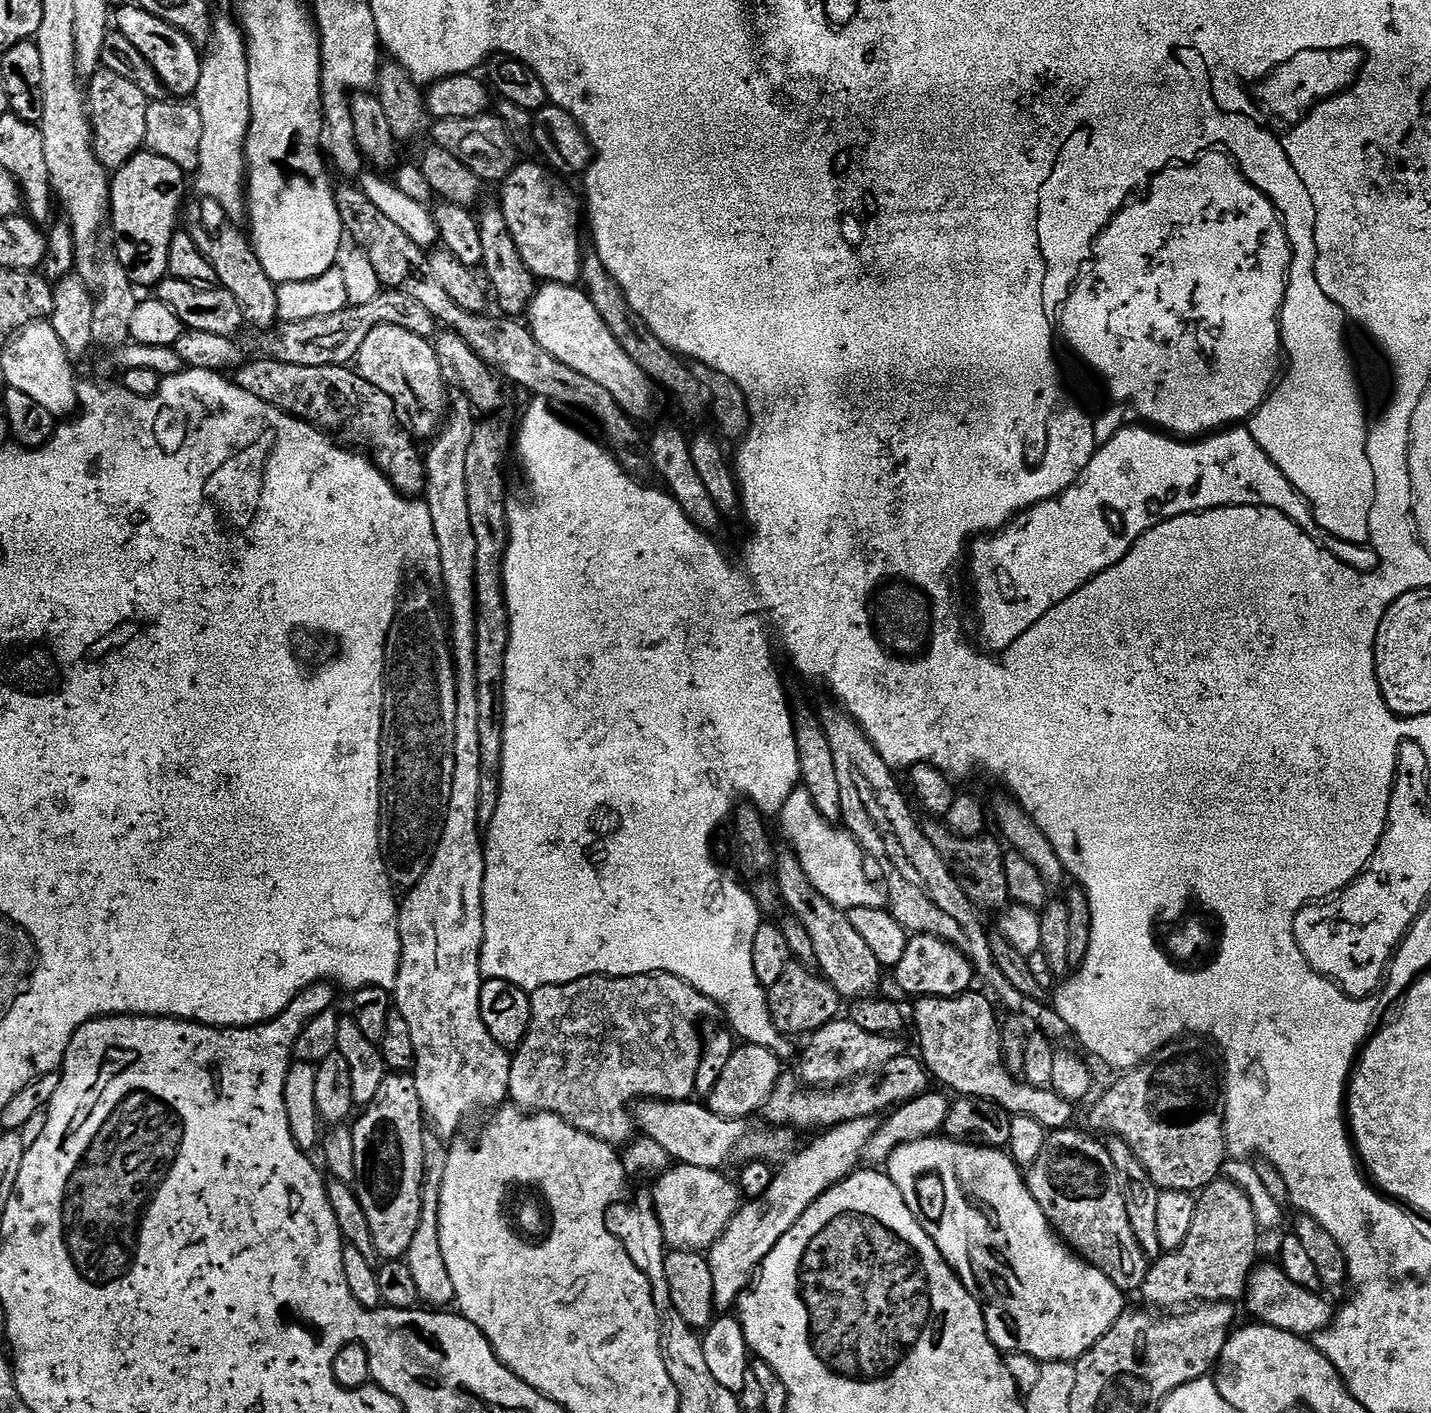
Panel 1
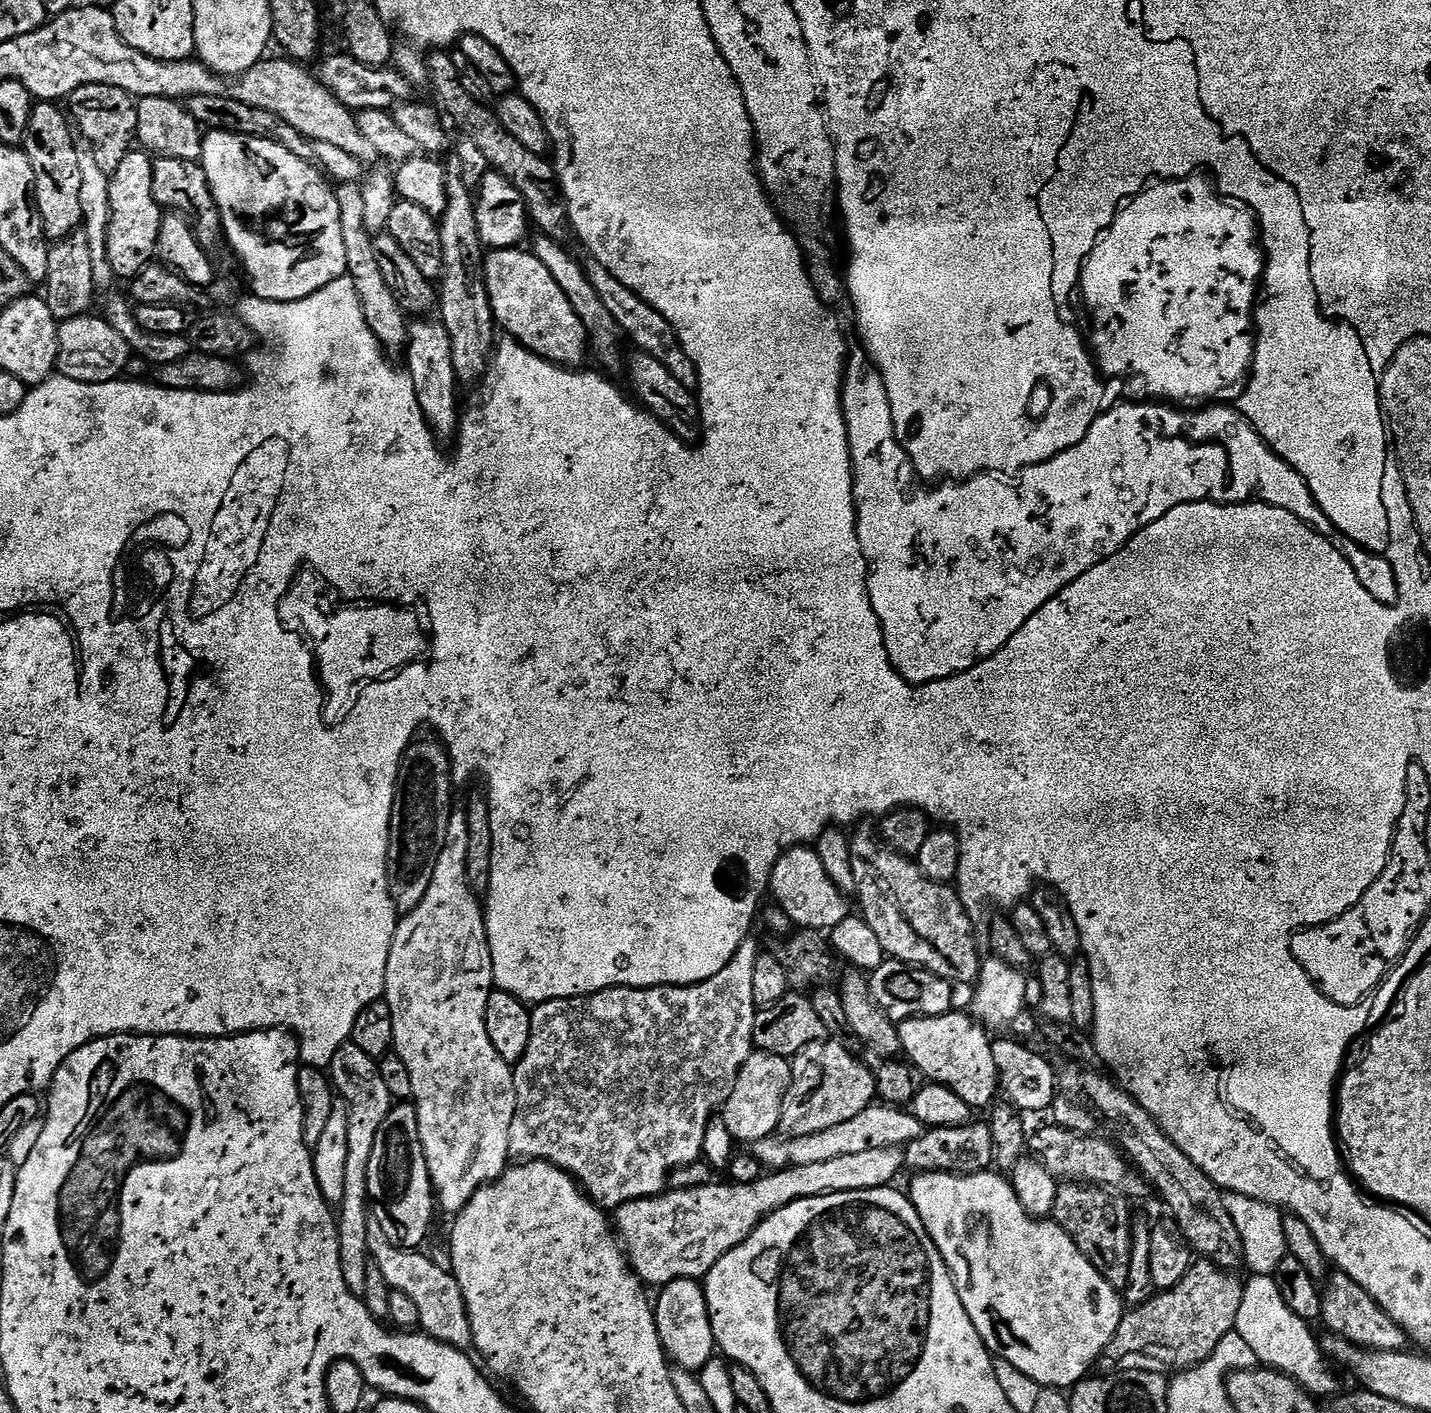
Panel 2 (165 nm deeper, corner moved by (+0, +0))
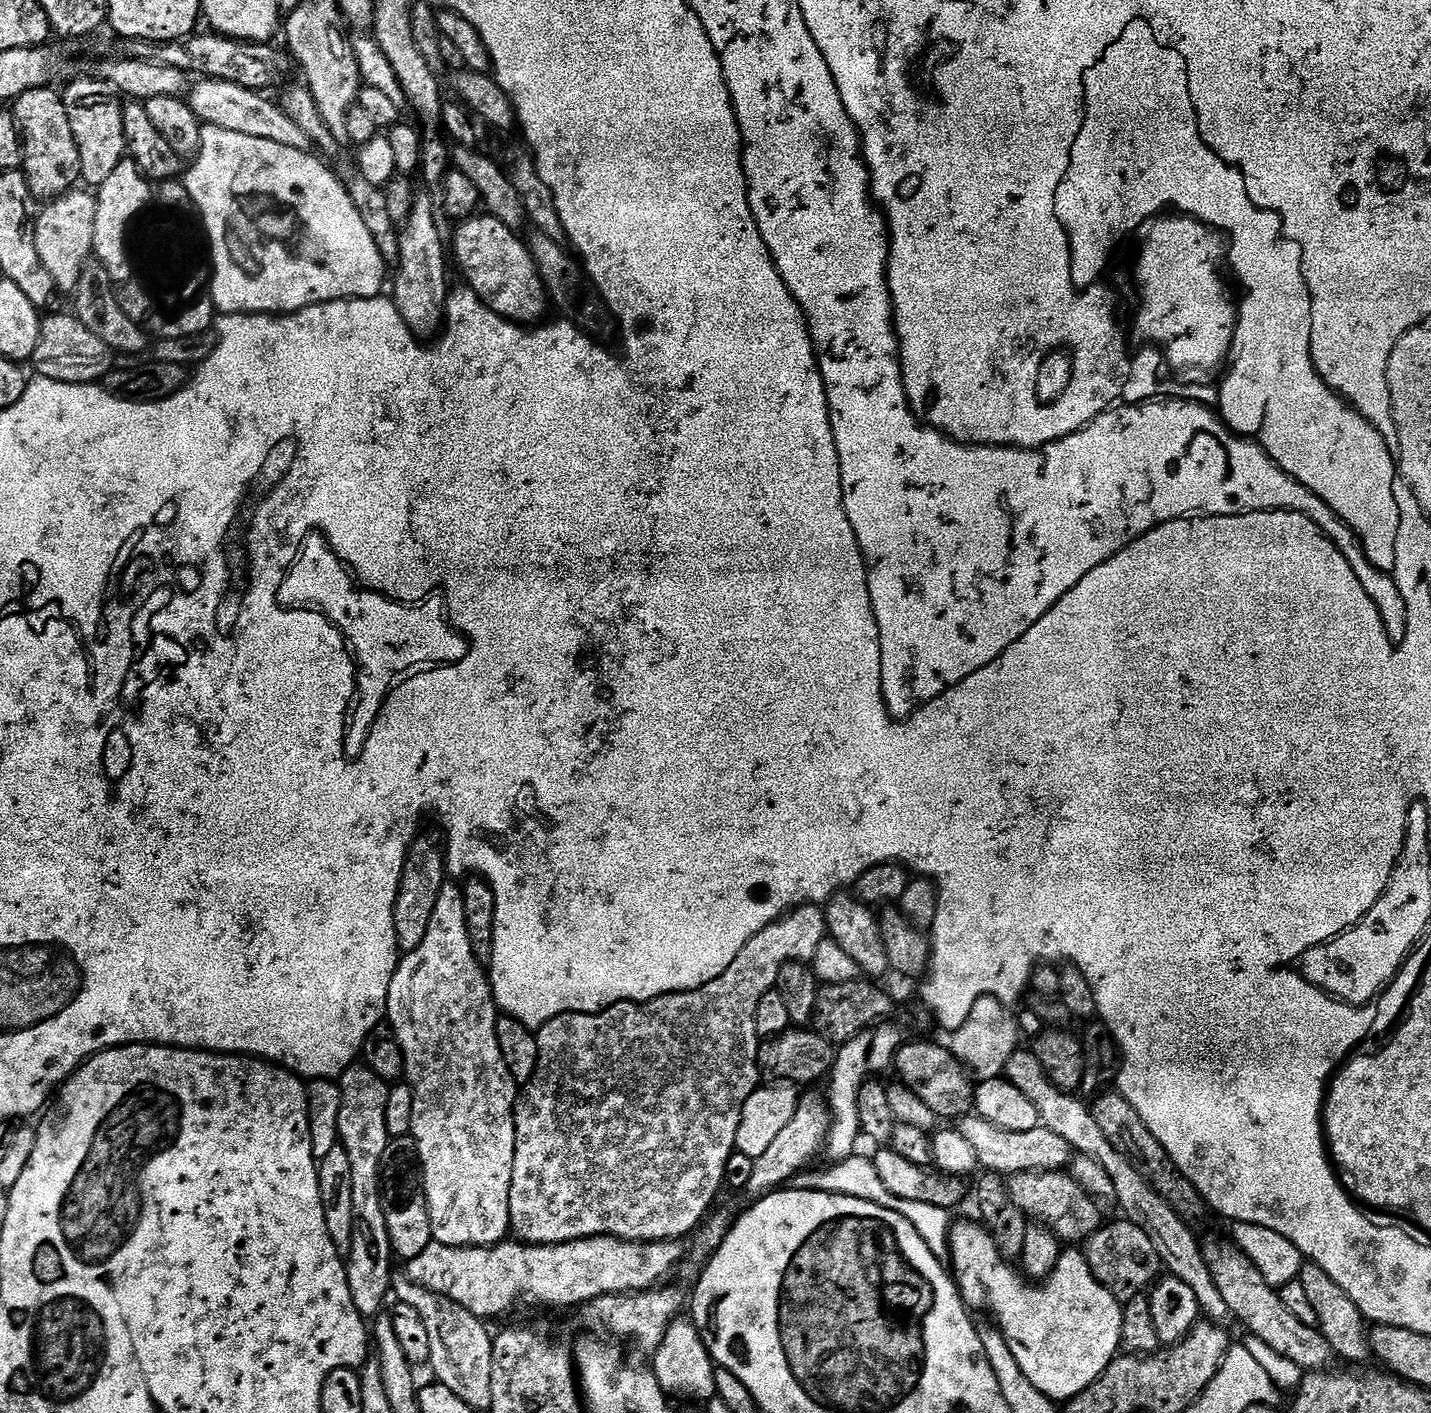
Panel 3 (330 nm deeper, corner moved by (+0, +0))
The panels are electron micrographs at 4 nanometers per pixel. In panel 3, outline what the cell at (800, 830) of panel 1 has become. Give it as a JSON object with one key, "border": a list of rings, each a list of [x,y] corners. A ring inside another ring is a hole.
{"border":[[[819,907],[793,908],[787,916],[781,916],[766,926],[730,962],[730,966],[718,978],[706,982],[701,988],[689,992],[672,992],[653,1000],[611,1004],[600,1012],[563,1012],[553,1020],[547,1020],[536,1032],[538,1042],[538,1066],[532,1081],[523,1085],[516,1102],[516,1153],[510,1182],[511,1231],[515,1239],[526,1244],[565,1244],[585,1240],[591,1236],[617,1236],[620,1240],[680,1240],[687,1232],[695,1233],[709,1215],[724,1184],[724,1167],[736,1151],[736,1135],[742,1118],[742,1106],[746,1098],[755,1092],[762,1080],[760,1071],[761,1037],[756,1035],[758,1002],[778,982],[782,966],[792,961],[811,962],[818,946],[826,938],[824,913]]]}

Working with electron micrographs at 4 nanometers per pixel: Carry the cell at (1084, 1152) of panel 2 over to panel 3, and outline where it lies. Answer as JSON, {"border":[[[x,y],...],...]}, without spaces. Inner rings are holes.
{"border":[[[1067,1171],[1019,1172],[1007,1177],[1006,1183],[1014,1206],[1051,1231],[1061,1242],[1069,1240],[1072,1243],[1069,1245],[1079,1245],[1102,1227],[1099,1205],[1082,1190],[1082,1186],[1078,1186],[1078,1182],[1074,1182],[1074,1178]]]}

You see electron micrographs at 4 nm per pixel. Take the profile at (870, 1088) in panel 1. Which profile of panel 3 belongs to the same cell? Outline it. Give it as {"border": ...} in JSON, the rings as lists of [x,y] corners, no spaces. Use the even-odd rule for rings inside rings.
{"border":[[[969,1114],[959,1121],[958,1131],[978,1154],[980,1168],[989,1172],[1000,1173],[1007,1178],[1019,1172],[1054,1172],[1068,1167],[1070,1149],[1066,1138],[1058,1138],[1046,1127],[1021,1132],[1007,1132],[1004,1128],[986,1122],[980,1116]]]}

